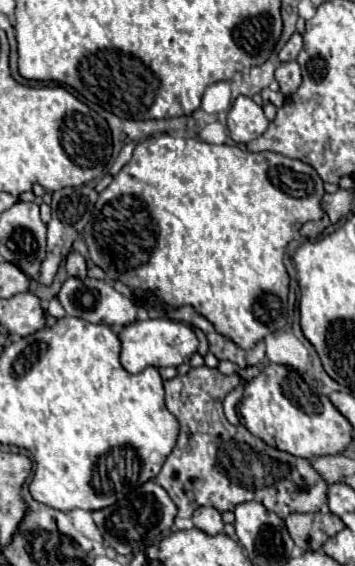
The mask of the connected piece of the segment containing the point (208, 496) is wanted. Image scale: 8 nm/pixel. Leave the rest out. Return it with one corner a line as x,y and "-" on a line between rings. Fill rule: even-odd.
207,366
191,368
185,376
175,376
165,382
165,404
179,422
179,438
155,482
167,490
177,504
181,518
191,518
199,506
213,506
219,512
225,512
249,500
263,504
279,518
287,518
291,512
321,510
325,506
325,490
329,484
317,470
313,470
311,460
269,448
263,440
249,434
245,426
233,426
223,416
223,398
239,384
239,374
225,376

